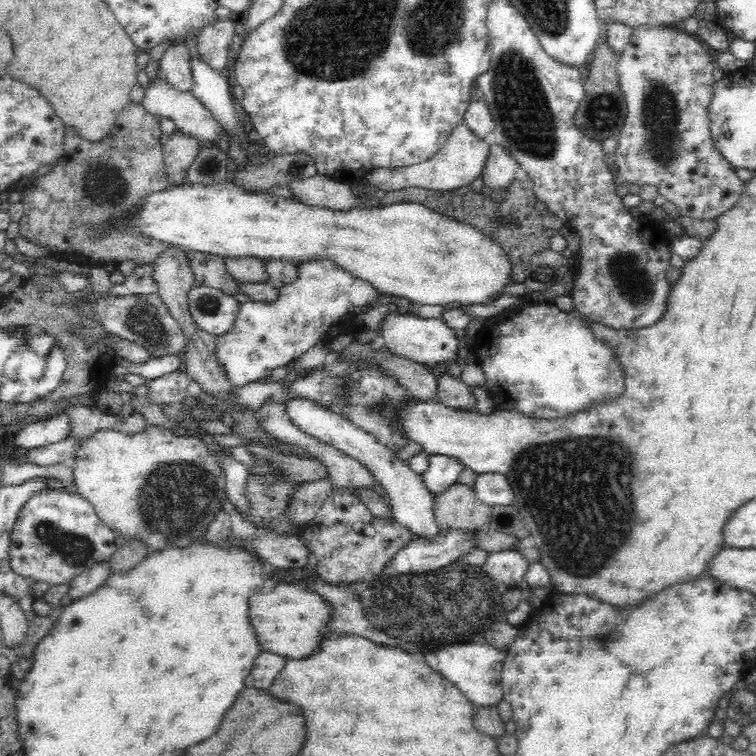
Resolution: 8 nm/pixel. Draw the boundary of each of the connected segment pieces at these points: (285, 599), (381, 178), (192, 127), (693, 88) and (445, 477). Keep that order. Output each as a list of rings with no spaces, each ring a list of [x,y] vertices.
[[[277,583],[268,591],[254,594],[250,602],[250,618],[262,643],[262,650],[292,660],[300,660],[322,650],[322,642],[329,632],[328,622],[334,618],[334,607],[324,595],[308,589],[308,586]]]
[[[462,123],[454,127],[444,146],[431,159],[419,162],[414,166],[400,168],[376,168],[364,176],[368,184],[383,190],[398,190],[398,188],[420,187],[428,190],[454,190],[469,187],[476,178],[480,178],[487,161],[490,145],[484,137],[474,134],[474,131]]]
[[[160,77],[150,80],[145,90],[142,104],[150,114],[173,120],[178,131],[201,142],[217,144],[219,140],[226,138],[224,125],[220,123],[219,119],[215,117],[215,114],[207,106],[204,106],[204,103],[199,98],[194,96],[191,90],[178,92]]]
[[[644,25],[633,28],[633,34],[630,42],[622,50],[621,58],[618,62],[618,70],[620,77],[620,89],[624,91],[626,97],[626,120],[624,120],[623,127],[619,132],[618,146],[614,150],[614,154],[610,157],[613,165],[617,169],[618,174],[621,175],[626,184],[643,184],[658,185],[658,194],[660,194],[667,201],[671,201],[680,209],[682,215],[697,219],[716,219],[722,214],[727,213],[728,210],[734,208],[736,202],[744,196],[746,190],[745,182],[740,179],[736,169],[725,158],[720,150],[714,146],[710,130],[710,119],[708,118],[708,106],[714,98],[714,88],[716,81],[714,81],[714,65],[712,65],[712,58],[708,54],[708,50],[702,46],[698,39],[694,39],[686,32],[680,32],[677,27],[660,27]]]
[[[435,454],[430,455],[428,470],[421,475],[430,491],[439,494],[458,482],[464,468],[466,465],[456,457]]]

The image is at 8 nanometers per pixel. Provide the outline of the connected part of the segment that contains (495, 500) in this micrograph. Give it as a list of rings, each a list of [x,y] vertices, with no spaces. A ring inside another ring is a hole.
[[[500,473],[477,475],[474,482],[480,501],[490,506],[514,503],[512,487],[506,476]]]

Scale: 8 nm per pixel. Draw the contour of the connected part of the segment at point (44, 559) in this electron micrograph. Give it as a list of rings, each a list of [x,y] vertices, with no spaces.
[[[46,490],[26,502],[20,511],[15,526],[12,528],[10,562],[12,570],[32,577],[36,582],[46,582],[50,586],[69,583],[86,569],[90,569],[98,561],[108,561],[116,550],[116,533],[98,518],[92,503],[78,493],[62,490]]]

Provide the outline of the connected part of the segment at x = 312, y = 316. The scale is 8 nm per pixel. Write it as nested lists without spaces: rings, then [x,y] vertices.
[[[309,261],[298,266],[298,279],[290,285],[280,288],[277,297],[269,303],[242,302],[239,304],[240,310],[236,314],[236,320],[232,328],[224,334],[217,336],[215,355],[217,361],[222,365],[229,378],[232,387],[244,386],[250,382],[256,382],[270,376],[278,366],[285,366],[310,350],[311,346],[316,346],[318,342],[332,340],[342,334],[354,336],[358,330],[360,314],[378,308],[380,306],[380,293],[372,284],[365,281],[356,280],[348,272],[338,269],[338,266],[328,261]]]

